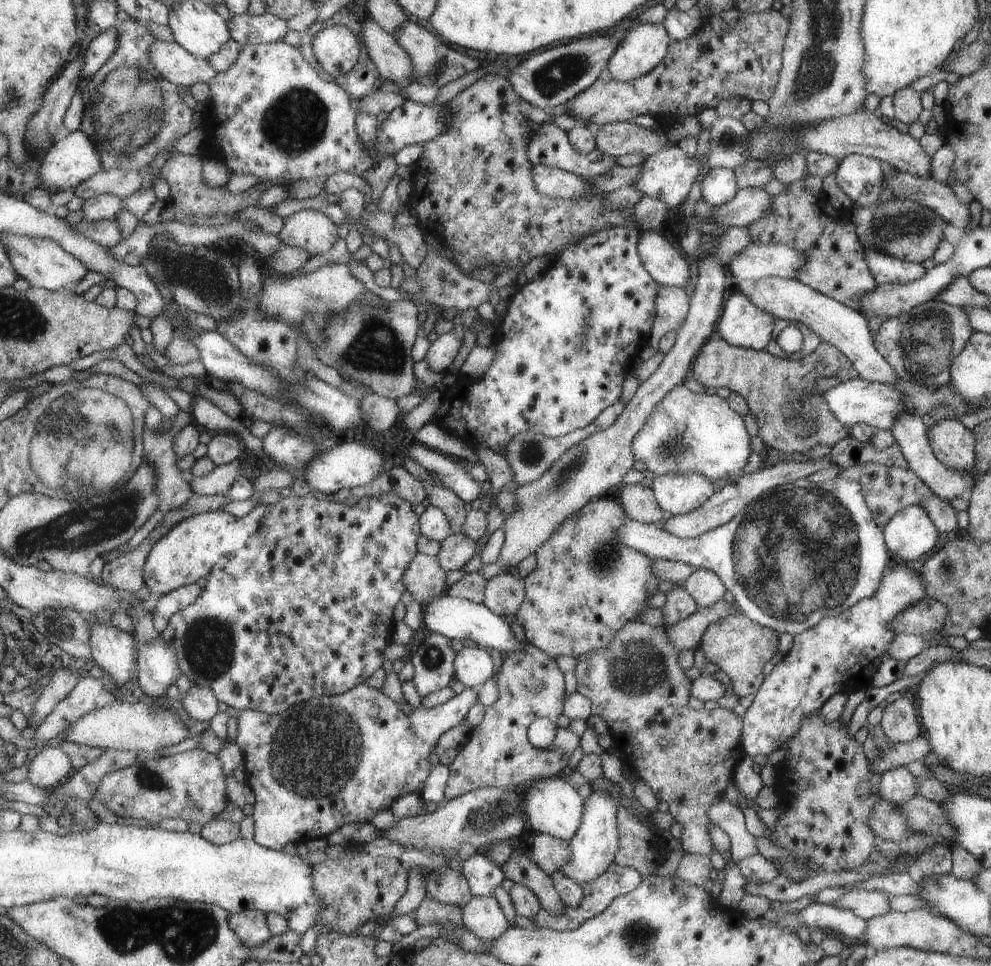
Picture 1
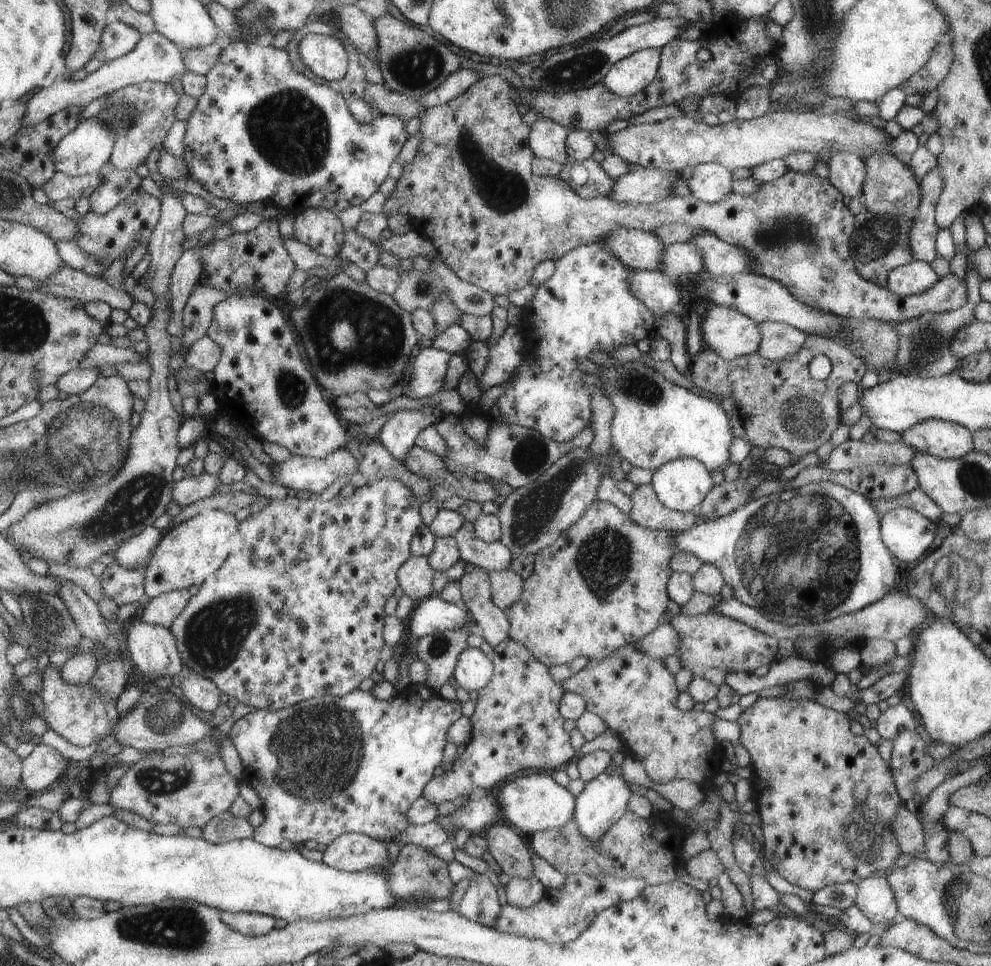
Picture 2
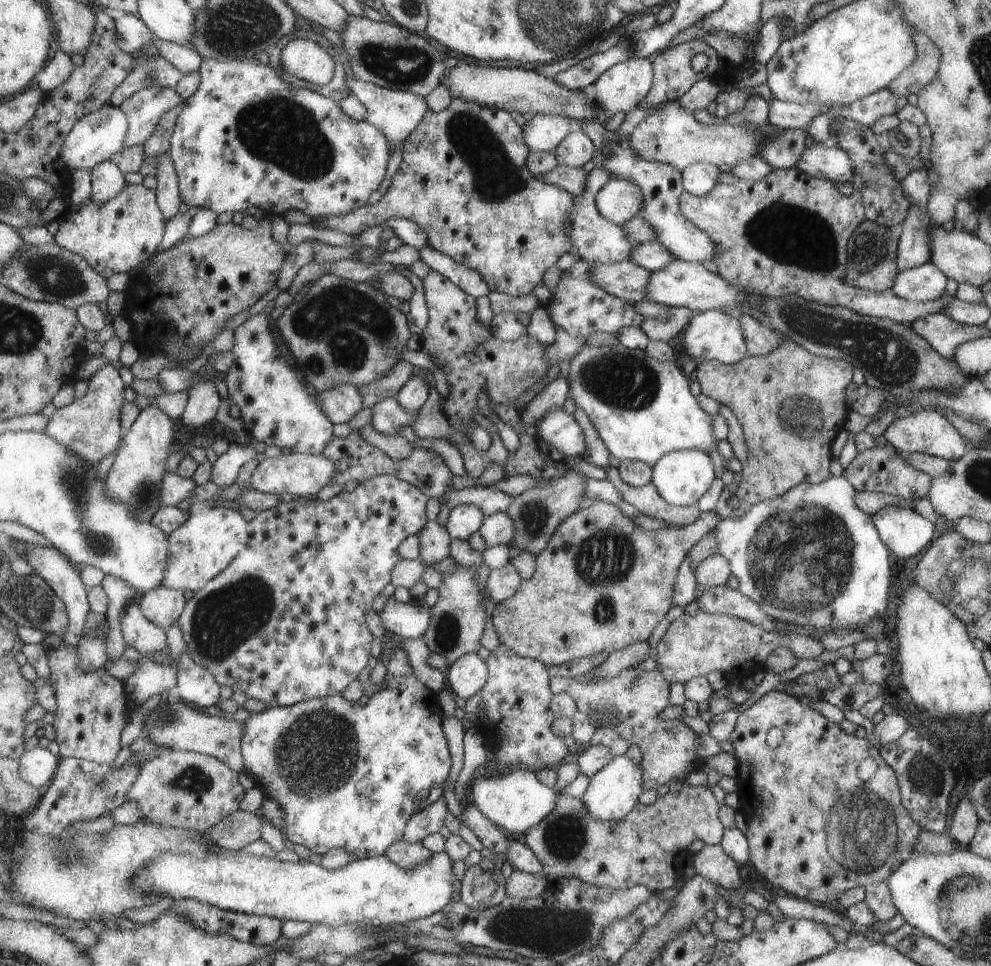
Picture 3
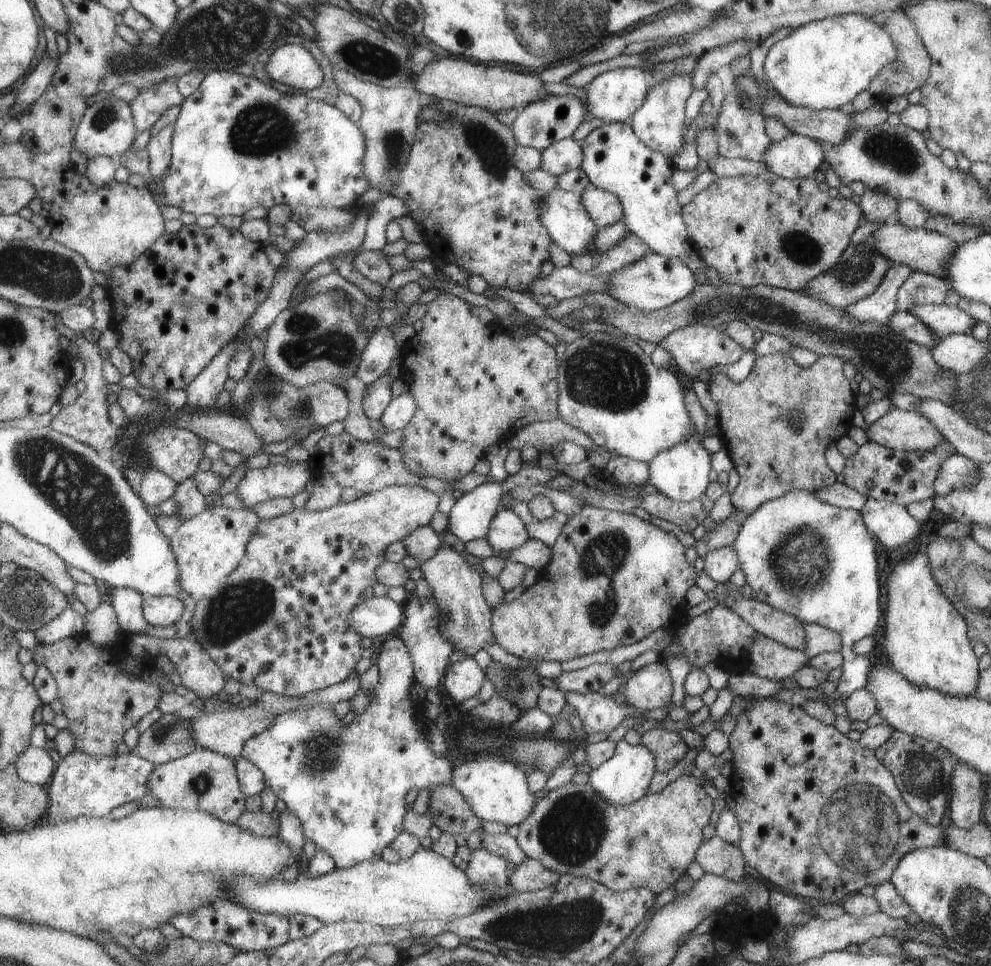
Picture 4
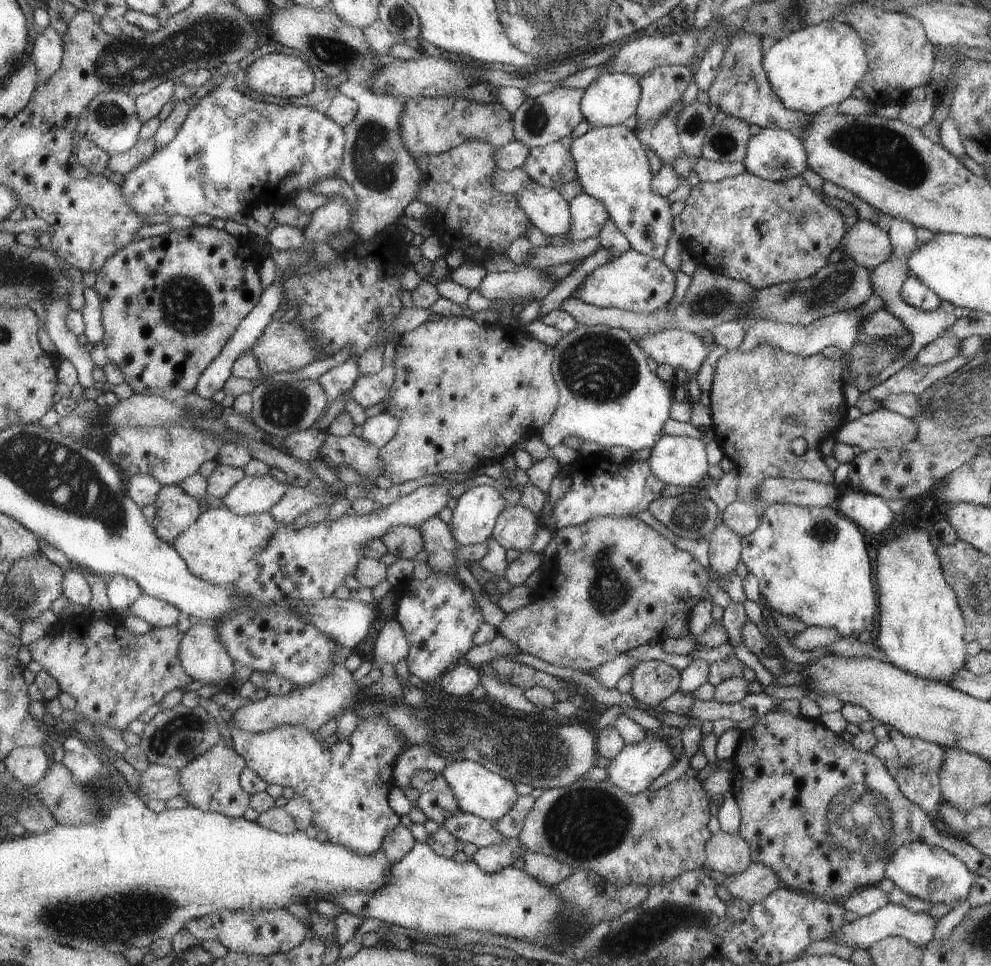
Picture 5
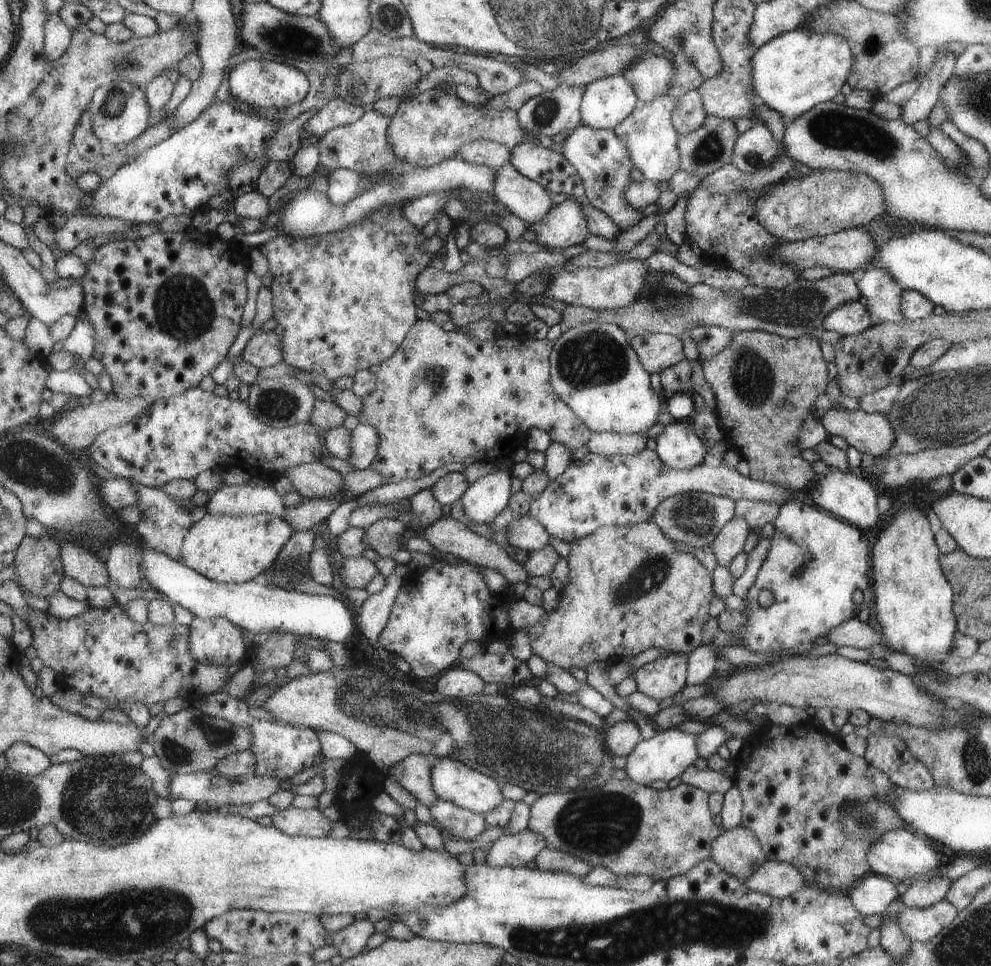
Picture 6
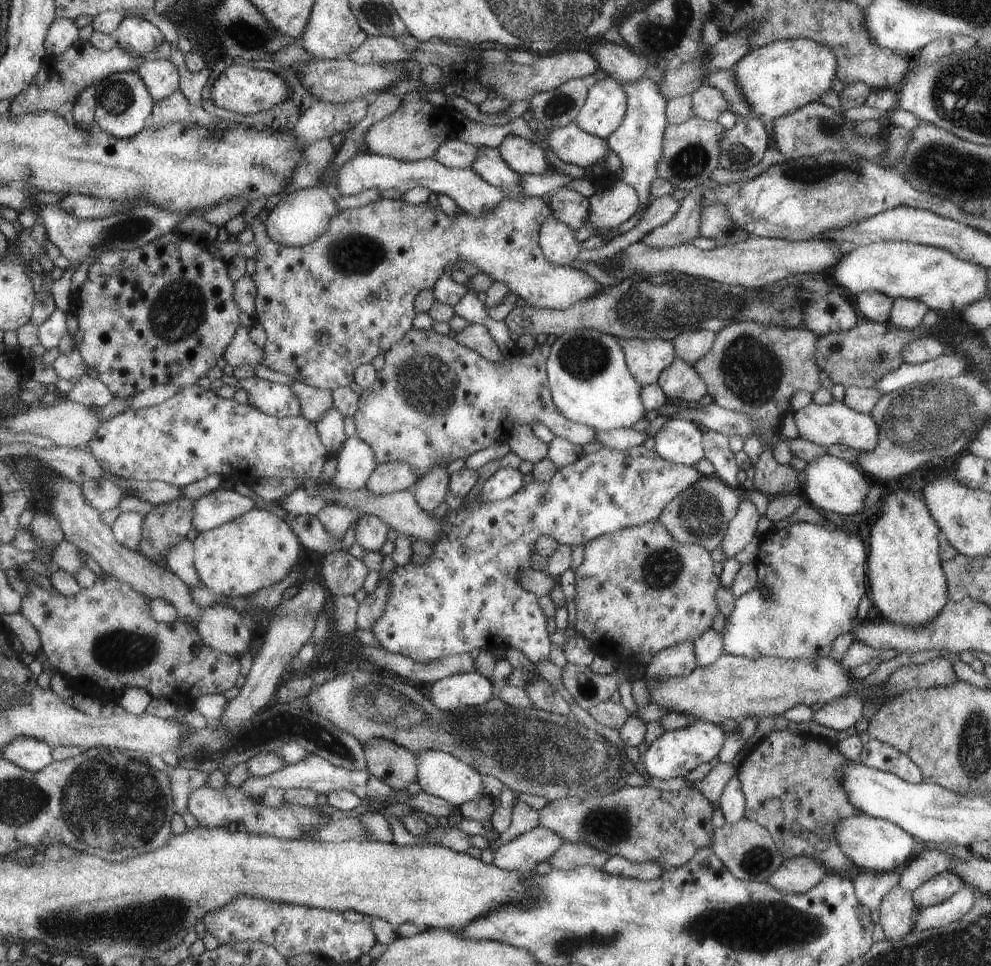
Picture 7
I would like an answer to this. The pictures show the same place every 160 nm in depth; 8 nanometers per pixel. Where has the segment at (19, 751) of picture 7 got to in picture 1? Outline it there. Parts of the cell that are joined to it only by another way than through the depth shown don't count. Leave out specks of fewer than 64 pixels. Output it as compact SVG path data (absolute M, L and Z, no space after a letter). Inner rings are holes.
M47 746L34 756L25 770L25 778L35 786L49 789L61 785L71 770L73 764L69 754L65 754L60 747Z

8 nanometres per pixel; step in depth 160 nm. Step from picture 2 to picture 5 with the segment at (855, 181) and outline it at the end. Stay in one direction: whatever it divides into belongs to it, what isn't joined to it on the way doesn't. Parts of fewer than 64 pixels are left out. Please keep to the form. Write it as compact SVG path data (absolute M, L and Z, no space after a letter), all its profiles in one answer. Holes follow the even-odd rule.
M760 128L759 133L751 135L746 142L746 153L742 163L744 170L763 180L784 181L801 174L807 168L807 153L801 139L779 128Z

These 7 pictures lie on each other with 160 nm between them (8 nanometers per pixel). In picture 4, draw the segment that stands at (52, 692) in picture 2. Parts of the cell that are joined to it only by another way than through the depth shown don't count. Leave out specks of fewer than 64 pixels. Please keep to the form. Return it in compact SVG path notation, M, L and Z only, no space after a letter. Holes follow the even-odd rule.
M85 634L81 636L75 637L67 637L61 640L58 640L54 643L39 643L33 650L33 660L35 660L40 666L46 666L57 679L59 692L58 698L61 700L63 704L63 713L69 720L67 727L69 727L76 734L76 744L74 745L73 750L75 751L83 751L84 753L90 754L94 757L115 757L117 756L117 748L119 748L119 744L123 742L123 736L125 736L125 732L129 730L129 728L133 728L147 712L151 712L151 710L155 710L158 708L158 704L162 699L164 690L160 685L160 682L150 681L149 679L140 677L135 673L132 673L128 668L128 664L130 661L135 658L135 660L141 660L141 658L137 658L128 652L126 639L127 635L121 634L119 639L111 646L102 647L97 646L94 642L91 642L89 638Z

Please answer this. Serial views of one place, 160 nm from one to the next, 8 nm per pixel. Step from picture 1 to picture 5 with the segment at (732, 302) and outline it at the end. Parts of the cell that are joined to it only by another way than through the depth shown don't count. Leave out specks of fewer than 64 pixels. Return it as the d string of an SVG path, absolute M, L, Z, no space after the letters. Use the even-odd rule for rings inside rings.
M873 293L862 305L859 305L855 309L839 311L827 317L815 319L813 322L810 322L809 325L805 326L757 321L744 332L743 340L741 340L741 344L739 344L737 349L740 351L748 351L758 344L767 343L771 346L779 347L788 353L808 357L815 353L821 353L821 350L826 346L835 346L835 348L841 350L843 354L847 354L851 345L855 341L863 338L860 334L860 324L864 321L864 318L881 308L884 307L880 296ZM663 329L656 333L649 332L635 340L657 365L669 365L683 368L688 381L688 393L692 404L699 403L702 392L692 376L699 370L700 364L715 344L703 344L700 334L682 331L681 329Z

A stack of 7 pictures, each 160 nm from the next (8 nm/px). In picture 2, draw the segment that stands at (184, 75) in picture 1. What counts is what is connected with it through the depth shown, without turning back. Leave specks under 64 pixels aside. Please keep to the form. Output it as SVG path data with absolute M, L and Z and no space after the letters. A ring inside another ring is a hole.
M159 31L147 33L130 53L110 61L105 60L95 72L89 73L83 80L59 78L51 86L36 91L31 98L27 99L28 109L23 125L37 126L59 111L81 105L86 106L101 96L109 95L129 85L145 81L169 83L175 77L181 77L187 72L184 52L181 46Z

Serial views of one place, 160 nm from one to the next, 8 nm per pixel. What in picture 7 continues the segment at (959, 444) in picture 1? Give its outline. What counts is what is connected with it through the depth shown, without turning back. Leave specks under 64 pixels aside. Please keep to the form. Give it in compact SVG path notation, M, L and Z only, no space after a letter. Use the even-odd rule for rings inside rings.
M832 400L825 405L811 402L792 412L792 418L802 439L825 448L839 444L856 451L870 451L878 444L878 427L875 426L874 419L867 413L858 413L847 408L842 402Z

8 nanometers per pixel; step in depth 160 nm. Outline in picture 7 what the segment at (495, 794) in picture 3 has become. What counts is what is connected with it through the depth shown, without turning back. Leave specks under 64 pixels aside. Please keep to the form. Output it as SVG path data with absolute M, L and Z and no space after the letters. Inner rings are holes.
M427 749L418 753L418 780L423 791L447 800L454 807L465 804L467 800L475 800L478 796L486 796L485 776L474 766L463 762L454 754L437 749Z

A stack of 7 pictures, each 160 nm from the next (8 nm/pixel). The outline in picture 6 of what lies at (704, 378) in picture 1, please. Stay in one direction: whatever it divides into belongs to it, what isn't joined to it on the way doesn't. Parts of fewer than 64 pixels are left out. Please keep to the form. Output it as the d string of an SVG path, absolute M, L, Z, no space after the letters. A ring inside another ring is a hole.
M760 330L735 331L721 352L701 361L705 379L715 398L715 415L724 440L728 440L731 448L748 464L751 480L769 480L771 484L793 492L807 486L813 478L809 464L800 457L795 437L805 415L810 413L810 404L818 394L825 393L827 386L829 364L823 362L817 341L809 335L786 339Z

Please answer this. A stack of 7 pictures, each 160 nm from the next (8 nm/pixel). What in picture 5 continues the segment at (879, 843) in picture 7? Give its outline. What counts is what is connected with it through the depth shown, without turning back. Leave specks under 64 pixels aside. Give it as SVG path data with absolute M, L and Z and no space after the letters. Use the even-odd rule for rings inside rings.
M907 841L899 845L890 854L888 861L883 866L883 878L889 879L895 886L904 890L908 895L927 901L930 906L937 903L951 905L952 908L965 900L970 892L970 884L975 875L965 865L957 860L950 851L935 848L921 841Z

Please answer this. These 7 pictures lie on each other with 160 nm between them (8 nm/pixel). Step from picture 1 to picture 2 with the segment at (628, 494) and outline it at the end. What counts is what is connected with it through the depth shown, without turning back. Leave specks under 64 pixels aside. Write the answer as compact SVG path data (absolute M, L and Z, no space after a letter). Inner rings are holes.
M650 482L636 486L629 496L629 518L642 527L675 533L686 531L697 522L695 510L679 512L664 507L655 496Z

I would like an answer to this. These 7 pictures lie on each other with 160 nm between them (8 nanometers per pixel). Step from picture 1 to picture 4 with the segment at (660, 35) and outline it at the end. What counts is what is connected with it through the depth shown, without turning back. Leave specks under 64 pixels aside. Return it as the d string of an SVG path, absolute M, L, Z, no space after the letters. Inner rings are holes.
M619 67L598 74L584 89L585 107L588 118L595 117L604 123L628 122L642 105L649 89L649 75L639 67Z

